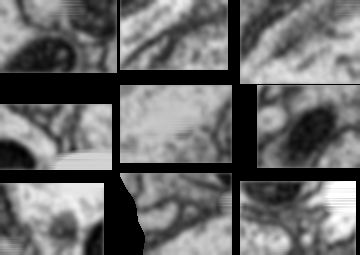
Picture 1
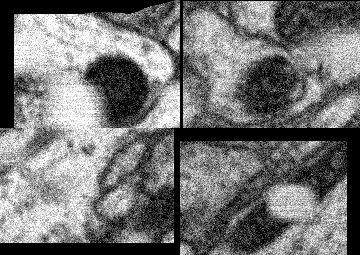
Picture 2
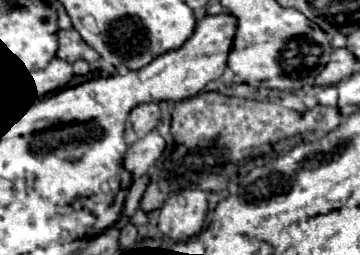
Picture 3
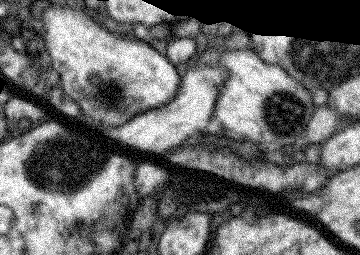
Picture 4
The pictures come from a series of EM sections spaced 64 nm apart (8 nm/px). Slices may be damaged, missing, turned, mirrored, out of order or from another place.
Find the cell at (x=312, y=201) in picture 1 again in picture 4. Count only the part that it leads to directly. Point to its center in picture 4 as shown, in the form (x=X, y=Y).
(x=323, y=124)

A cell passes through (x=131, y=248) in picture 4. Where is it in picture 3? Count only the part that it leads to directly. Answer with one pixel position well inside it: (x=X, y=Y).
(x=128, y=235)

